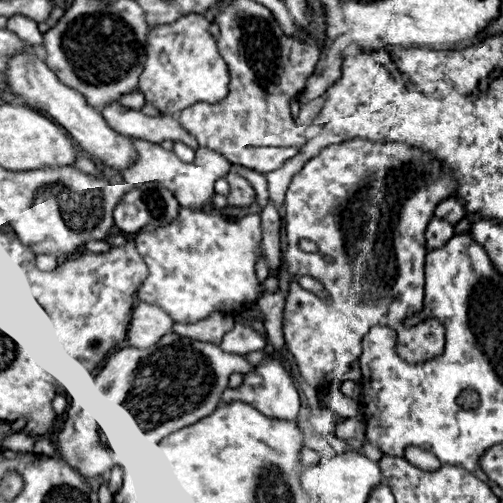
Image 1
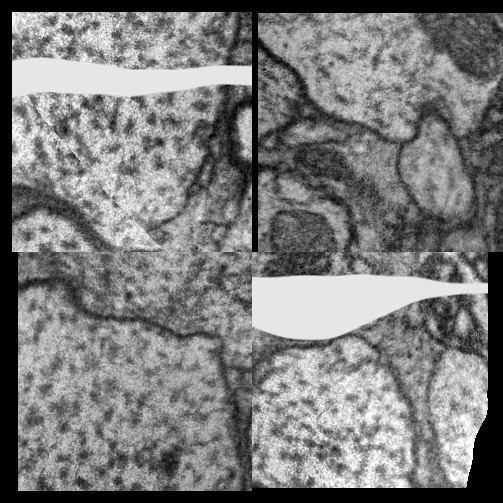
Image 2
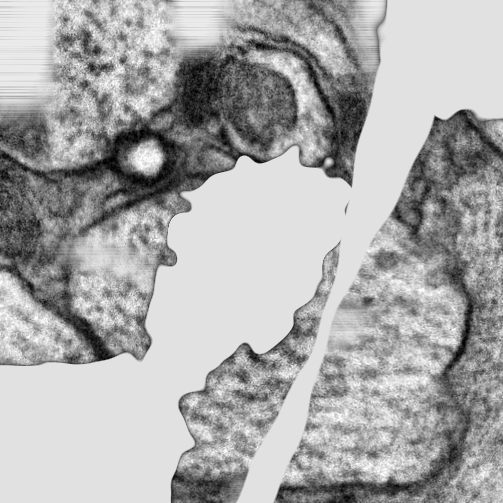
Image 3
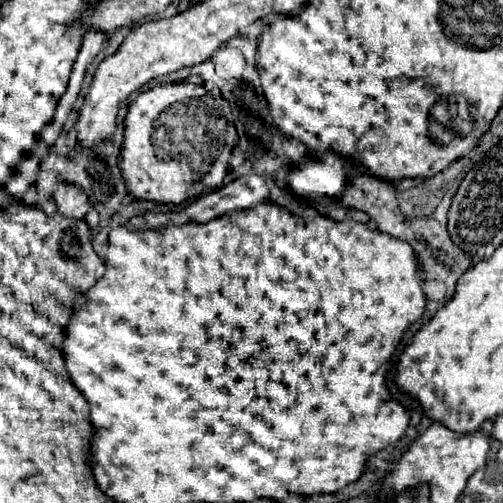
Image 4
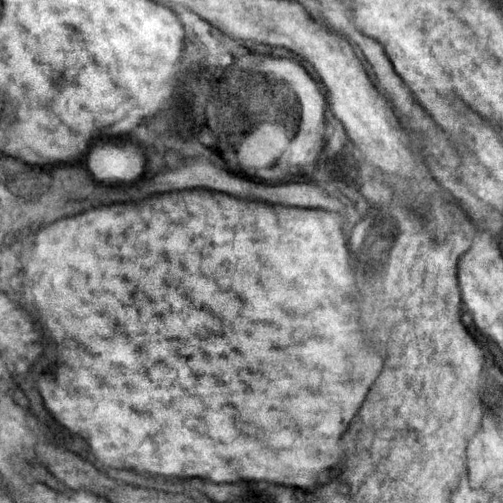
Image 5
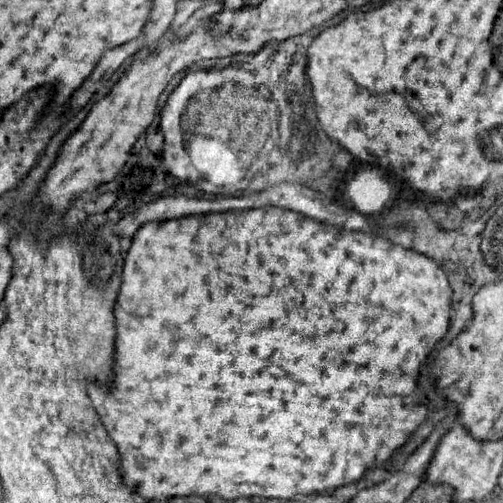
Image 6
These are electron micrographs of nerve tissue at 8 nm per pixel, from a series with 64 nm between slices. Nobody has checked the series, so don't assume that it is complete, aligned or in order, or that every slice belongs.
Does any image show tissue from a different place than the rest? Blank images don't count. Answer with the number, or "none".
1

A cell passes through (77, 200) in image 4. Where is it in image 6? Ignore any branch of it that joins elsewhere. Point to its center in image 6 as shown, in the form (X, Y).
(101, 204)

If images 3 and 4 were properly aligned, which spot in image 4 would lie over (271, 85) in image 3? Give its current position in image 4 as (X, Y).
(171, 124)

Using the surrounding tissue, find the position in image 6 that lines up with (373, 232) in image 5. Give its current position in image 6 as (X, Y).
(98, 238)

